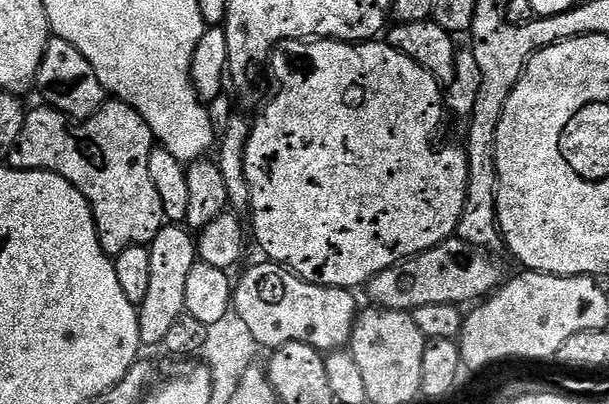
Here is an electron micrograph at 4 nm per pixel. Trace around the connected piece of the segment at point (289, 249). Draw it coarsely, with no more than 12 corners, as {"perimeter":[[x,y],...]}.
{"perimeter":[[283,40],[251,236],[368,285],[450,239],[471,164],[388,42]]}

